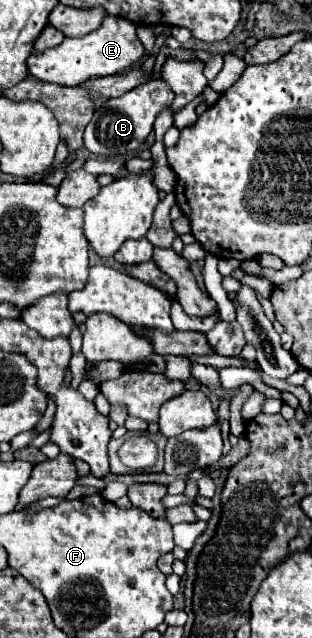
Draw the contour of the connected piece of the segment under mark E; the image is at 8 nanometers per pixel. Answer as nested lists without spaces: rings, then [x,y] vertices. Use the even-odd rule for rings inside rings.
[[[108,16],[98,30],[94,30],[82,38],[64,38],[64,42],[56,48],[50,48],[42,54],[34,52],[28,58],[28,70],[40,82],[50,82],[50,84],[58,84],[58,86],[78,86],[92,78],[124,72],[130,66],[134,66],[136,62],[140,62],[144,58],[144,54],[146,54],[146,50],[136,36],[136,26],[132,22],[128,22],[126,18]]]

